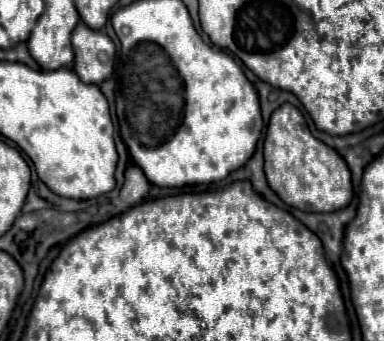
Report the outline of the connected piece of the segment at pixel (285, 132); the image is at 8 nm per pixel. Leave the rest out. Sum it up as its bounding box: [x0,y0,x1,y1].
[263,104,351,212]

